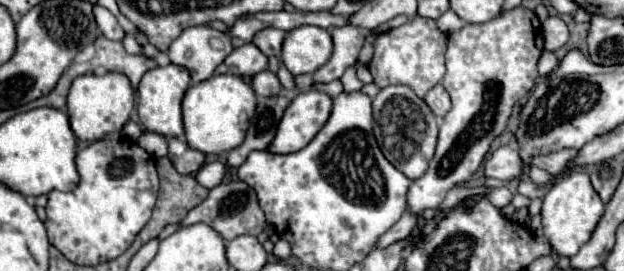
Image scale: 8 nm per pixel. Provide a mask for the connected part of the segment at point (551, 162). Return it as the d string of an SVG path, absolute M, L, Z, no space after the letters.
M562 148L558 152L550 152L550 154L540 154L532 158L532 166L538 166L542 170L550 170L552 174L560 174L568 162L574 158L576 150L574 148Z

